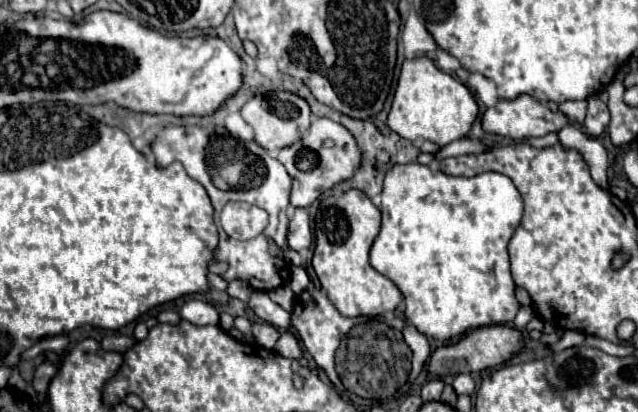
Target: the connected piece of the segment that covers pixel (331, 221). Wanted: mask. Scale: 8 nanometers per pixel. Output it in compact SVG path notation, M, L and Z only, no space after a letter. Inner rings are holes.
M346 191L342 197L322 199L316 219L316 249L312 257L312 267L328 291L330 301L344 317L378 317L394 311L402 303L400 289L384 275L380 275L368 261L370 247L380 231L380 211L362 191Z

